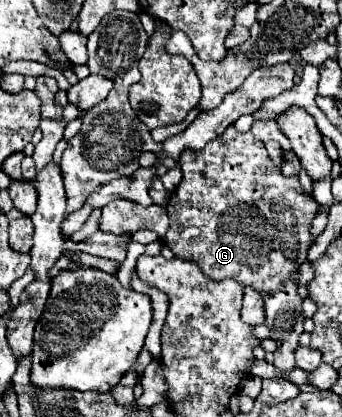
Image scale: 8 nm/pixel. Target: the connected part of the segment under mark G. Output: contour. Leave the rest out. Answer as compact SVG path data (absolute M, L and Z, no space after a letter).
M227 127L223 135L209 141L199 151L183 151L179 157L179 165L183 171L183 179L171 193L172 197L167 205L171 227L163 237L165 245L177 257L197 261L205 275L215 281L231 277L241 285L251 285L263 291L267 325L271 327L271 337L277 343L273 365L281 373L291 373L295 369L293 353L299 345L299 335L303 333L305 319L301 311L301 297L297 295L291 273L297 271L301 263L305 263L307 251L315 241L309 233L309 227L317 213L317 203L301 193L297 177L281 175L281 169L273 165L261 141L257 141L251 133L235 131L235 127Z

